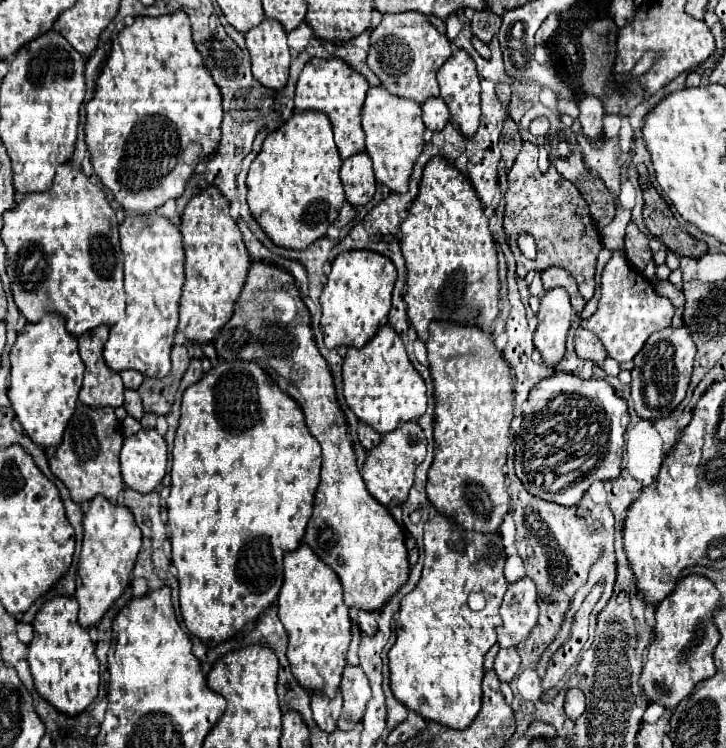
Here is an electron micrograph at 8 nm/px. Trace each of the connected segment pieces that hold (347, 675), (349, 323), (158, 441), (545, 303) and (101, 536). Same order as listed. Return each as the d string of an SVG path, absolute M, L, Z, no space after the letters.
M346 665L340 691L344 697L344 705L342 705L342 715L338 719L338 729L350 731L362 721L370 697L370 687L364 671L360 667Z
M346 251L340 253L332 261L332 271L328 275L328 283L324 285L324 291L320 295L322 303L322 319L320 319L320 329L324 333L324 345L328 349L346 345L346 347L364 347L378 331L380 321L388 315L390 311L390 301L392 301L392 287L396 281L396 269L394 263L384 257L384 255L374 255L372 251Z
M142 429L122 445L120 465L126 487L138 493L154 491L166 475L166 441L154 429Z
M556 287L544 293L538 311L538 329L534 335L534 345L542 353L544 363L550 367L554 367L564 357L564 343L572 317L574 309L564 289Z
M102 495L90 501L90 507L84 515L84 541L78 559L76 573L76 601L80 605L78 623L84 629L90 629L102 621L106 611L130 585L130 573L140 551L140 529L136 527L132 513L126 507L110 505Z

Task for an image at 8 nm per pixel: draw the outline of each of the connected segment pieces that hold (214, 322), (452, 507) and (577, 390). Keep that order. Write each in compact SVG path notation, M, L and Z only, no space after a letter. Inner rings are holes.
M206 187L190 199L182 215L180 233L186 251L186 285L180 299L178 331L192 343L212 343L234 315L234 303L246 283L252 259L236 221L230 217L230 205L216 187Z
M430 323L430 339L426 341L426 349L428 349L428 361L430 361L430 375L434 379L434 397L436 397L436 421L434 421L434 461L432 467L428 471L428 499L430 503L436 507L438 513L446 515L450 521L454 521L456 525L464 527L466 531L480 531L480 533L496 533L504 521L504 515L508 511L508 493L504 487L504 463L506 463L506 449L510 445L510 437L508 437L508 429L510 429L510 421L512 421L512 411L514 411L514 381L510 375L510 367L506 363L506 359L502 357L502 353L494 347L492 335L486 331L480 331L478 327L470 327L470 325L454 325L454 323Z
M556 373L552 377L542 379L528 397L524 419L520 429L516 431L516 477L522 481L522 485L536 497L544 501L552 501L558 505L578 505L582 495L588 491L588 487L594 481L610 481L620 475L620 459L622 459L622 445L624 445L624 433L630 423L628 405L622 397L616 395L612 385L604 379L580 379L572 373ZM564 461L576 461L578 467L570 469L570 465L564 465ZM578 471L582 477L574 485L554 485L558 477Z

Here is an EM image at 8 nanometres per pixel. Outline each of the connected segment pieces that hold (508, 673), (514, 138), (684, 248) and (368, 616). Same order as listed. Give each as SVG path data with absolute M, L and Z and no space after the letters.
M516 647L498 651L496 661L494 661L494 671L500 681L510 683L514 679L514 675L518 673L518 667L520 667L520 655L518 655Z
M508 119L500 135L500 151L502 151L506 171L510 171L510 167L514 165L514 159L520 153L520 147L522 147L522 139L518 133L518 125L512 119Z
M638 163L636 171L638 171L640 187L644 191L644 223L646 223L648 231L676 255L700 259L708 251L706 243L680 231L678 221L674 219L668 203L658 195L658 191L650 183L646 165Z
M356 611L356 625L366 633L366 635L374 635L378 631L378 625L376 625L376 619L372 617L372 613L368 611Z

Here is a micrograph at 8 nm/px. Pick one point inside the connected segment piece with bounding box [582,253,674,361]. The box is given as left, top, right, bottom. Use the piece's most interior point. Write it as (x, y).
(630, 310)

